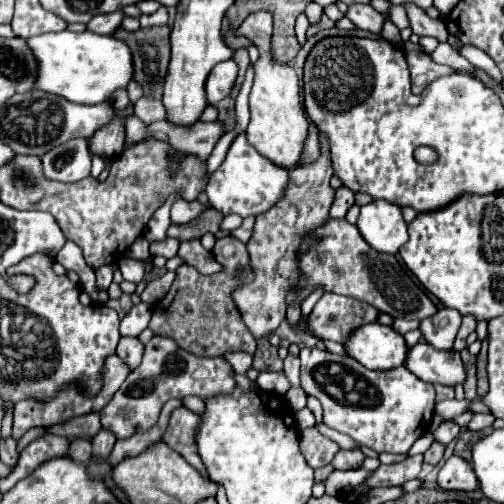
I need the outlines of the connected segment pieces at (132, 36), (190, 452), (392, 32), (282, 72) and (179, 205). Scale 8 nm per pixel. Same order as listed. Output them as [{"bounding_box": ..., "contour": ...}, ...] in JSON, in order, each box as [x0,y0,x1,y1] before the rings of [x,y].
[{"bounding_box":[114,27,170,99],"contour":[[[118,27],[114,33],[118,39],[126,41],[134,53],[134,79],[142,85],[144,97],[160,99],[164,91],[164,75],[168,71],[170,63],[170,27],[140,27],[138,31],[126,31],[124,27]]]},{"bounding_box":[162,407,208,479],"contour":[[[180,407],[172,413],[170,417],[170,425],[162,437],[162,441],[166,441],[174,451],[178,451],[194,469],[200,471],[200,475],[204,475],[204,479],[208,479],[208,471],[204,471],[204,463],[198,457],[196,451],[196,431],[200,427],[200,415]]]},{"bounding_box":[381,20,401,43],"contour":[[[385,20],[381,36],[392,43],[401,41],[400,30],[390,20]]]},{"bounding_box":[234,11,310,169],"contour":[[[266,11],[252,13],[234,33],[250,39],[260,51],[260,57],[254,63],[254,83],[250,91],[250,123],[244,133],[272,163],[292,169],[298,165],[310,123],[300,97],[300,81],[288,63],[276,63],[276,59],[272,59],[272,17]]]},{"bounding_box":[172,199,206,223],"contour":[[[180,199],[172,205],[172,223],[188,223],[206,209],[199,201],[187,202]]]}]

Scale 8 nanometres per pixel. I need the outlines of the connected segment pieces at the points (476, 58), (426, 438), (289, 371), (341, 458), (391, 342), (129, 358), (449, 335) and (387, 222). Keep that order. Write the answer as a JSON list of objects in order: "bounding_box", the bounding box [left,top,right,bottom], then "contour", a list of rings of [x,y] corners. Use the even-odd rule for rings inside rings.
[{"bounding_box":[448,35,502,81],"contour":[[[448,35],[448,41],[450,41],[452,47],[454,47],[462,57],[466,57],[472,65],[482,67],[482,69],[484,69],[488,75],[492,75],[496,81],[502,81],[500,69],[496,67],[496,63],[494,63],[482,49],[478,49],[478,47],[474,47],[474,45],[466,45],[466,43],[458,41],[458,37],[454,37],[454,35]]]},{"bounding_box":[408,431,432,455],"contour":[[[426,431],[422,437],[418,437],[416,439],[416,443],[410,447],[410,451],[408,451],[408,455],[416,455],[416,453],[424,453],[426,449],[428,449],[428,445],[432,443],[432,433],[430,431]]]},{"bounding_box":[284,355,300,387],"contour":[[[288,355],[284,359],[284,373],[286,373],[292,387],[300,387],[300,359],[298,357]]]},{"bounding_box":[332,449,364,469],"contour":[[[340,449],[334,459],[332,459],[332,465],[336,469],[358,469],[360,463],[364,461],[364,453],[360,449],[350,449],[350,451],[344,451]]]},{"bounding_box":[344,323,408,371],"contour":[[[368,323],[356,329],[344,347],[350,357],[376,371],[404,367],[404,359],[408,357],[408,345],[404,337],[392,327],[380,323]]]},{"bounding_box":[116,337,144,369],"contour":[[[122,337],[116,349],[116,355],[126,361],[132,369],[136,369],[142,361],[142,353],[144,353],[144,345],[138,337]]]},{"bounding_box":[420,307,462,349],"contour":[[[442,307],[436,315],[420,321],[420,331],[424,333],[424,339],[434,345],[436,349],[452,349],[458,327],[462,323],[462,315],[456,309]]]},{"bounding_box":[356,199,408,255],"contour":[[[376,199],[360,209],[356,227],[360,229],[364,241],[380,251],[396,255],[400,247],[408,241],[406,221],[402,219],[400,207],[384,199]]]}]

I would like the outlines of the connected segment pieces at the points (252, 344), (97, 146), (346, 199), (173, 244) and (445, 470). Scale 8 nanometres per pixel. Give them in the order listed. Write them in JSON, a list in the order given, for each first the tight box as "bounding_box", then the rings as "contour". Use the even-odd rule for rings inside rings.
[{"bounding_box":[150,237,256,357],"contour":[[[222,237],[214,245],[214,257],[222,265],[222,271],[214,273],[214,275],[202,275],[202,273],[198,273],[196,267],[192,267],[188,263],[182,263],[176,269],[176,279],[174,279],[170,291],[166,293],[166,297],[162,301],[158,301],[158,307],[162,311],[154,311],[152,321],[150,321],[150,329],[156,335],[164,335],[164,337],[174,339],[184,351],[200,355],[200,357],[224,357],[228,351],[244,351],[248,355],[254,355],[256,353],[256,339],[252,337],[252,333],[244,325],[242,315],[236,311],[236,303],[232,299],[232,291],[236,287],[240,287],[244,283],[252,283],[252,265],[248,263],[246,245],[236,237]]]},{"bounding_box":[88,105,132,159],"contour":[[[132,105],[128,107],[126,113],[118,113],[118,119],[114,119],[110,125],[102,127],[88,139],[92,155],[104,155],[116,159],[124,151],[124,127],[120,121],[124,115],[132,115]]]},{"bounding_box":[330,187,354,219],"contour":[[[348,187],[336,189],[336,197],[334,197],[334,203],[330,209],[330,217],[332,219],[344,219],[352,205],[354,205],[354,193]]]},{"bounding_box":[150,237,180,259],"contour":[[[170,237],[170,239],[166,239],[166,241],[152,243],[152,245],[150,245],[150,253],[152,253],[152,255],[164,255],[166,259],[170,259],[170,257],[176,257],[178,245],[180,245],[180,241]]]},{"bounding_box":[438,455,478,491],"contour":[[[452,455],[442,465],[438,473],[438,485],[442,489],[452,489],[452,491],[474,491],[478,487],[472,465],[458,455]]]}]

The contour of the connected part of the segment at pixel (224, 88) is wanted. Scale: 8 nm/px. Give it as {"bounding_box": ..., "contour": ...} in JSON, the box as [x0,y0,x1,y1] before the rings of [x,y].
{"bounding_box":[206,59,238,105],"contour":[[[232,59],[218,63],[206,79],[206,99],[208,99],[208,103],[214,105],[220,99],[224,99],[230,93],[232,85],[236,81],[236,75],[238,75],[238,65]]]}

